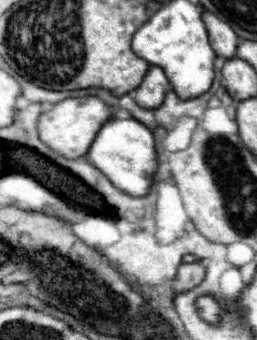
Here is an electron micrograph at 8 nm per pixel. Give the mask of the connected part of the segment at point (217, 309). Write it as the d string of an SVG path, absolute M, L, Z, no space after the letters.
M201 296L197 300L197 310L201 314L203 320L207 322L219 322L219 314L221 314L221 306L217 302L211 302L211 298L207 296Z

